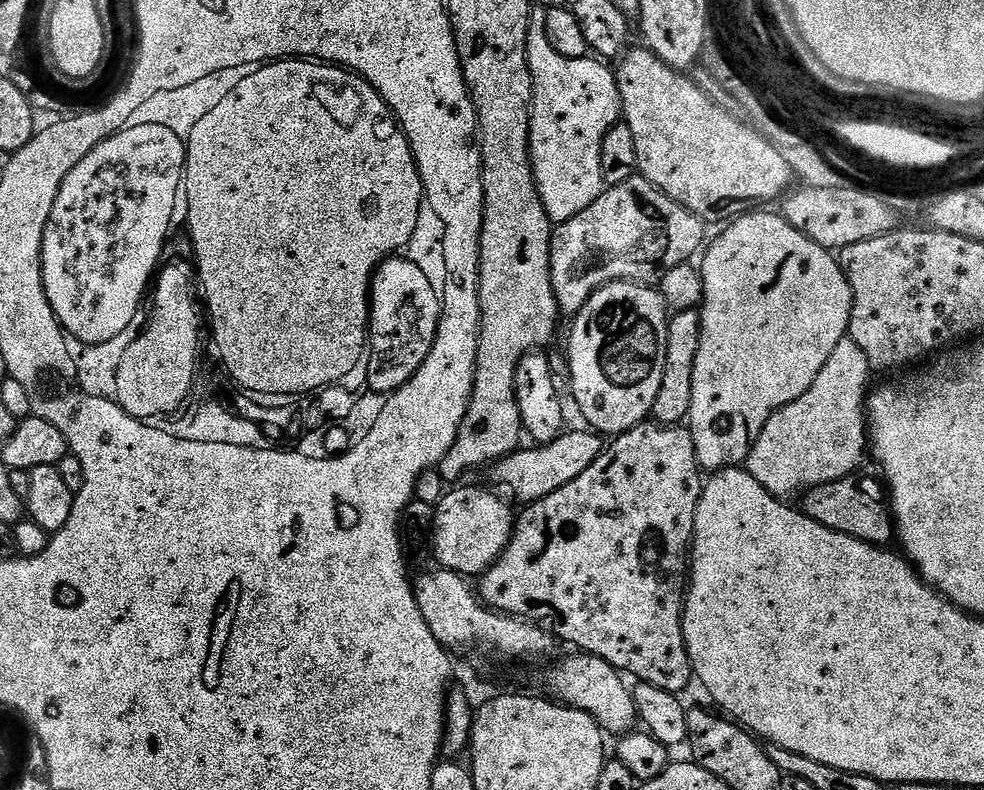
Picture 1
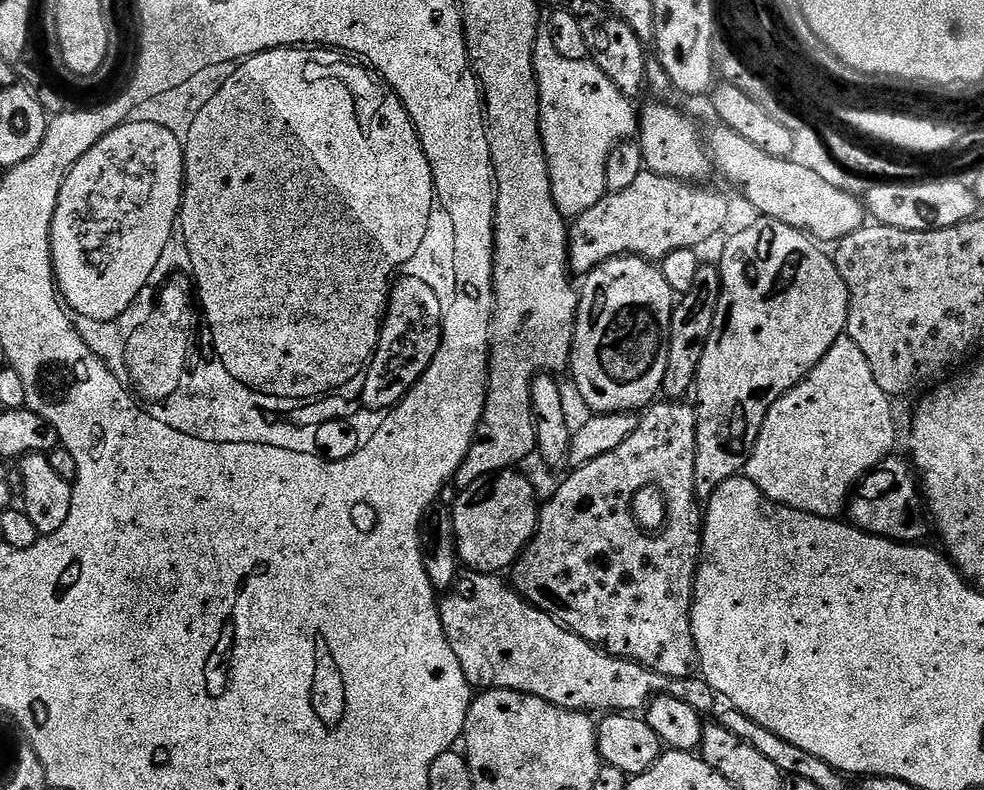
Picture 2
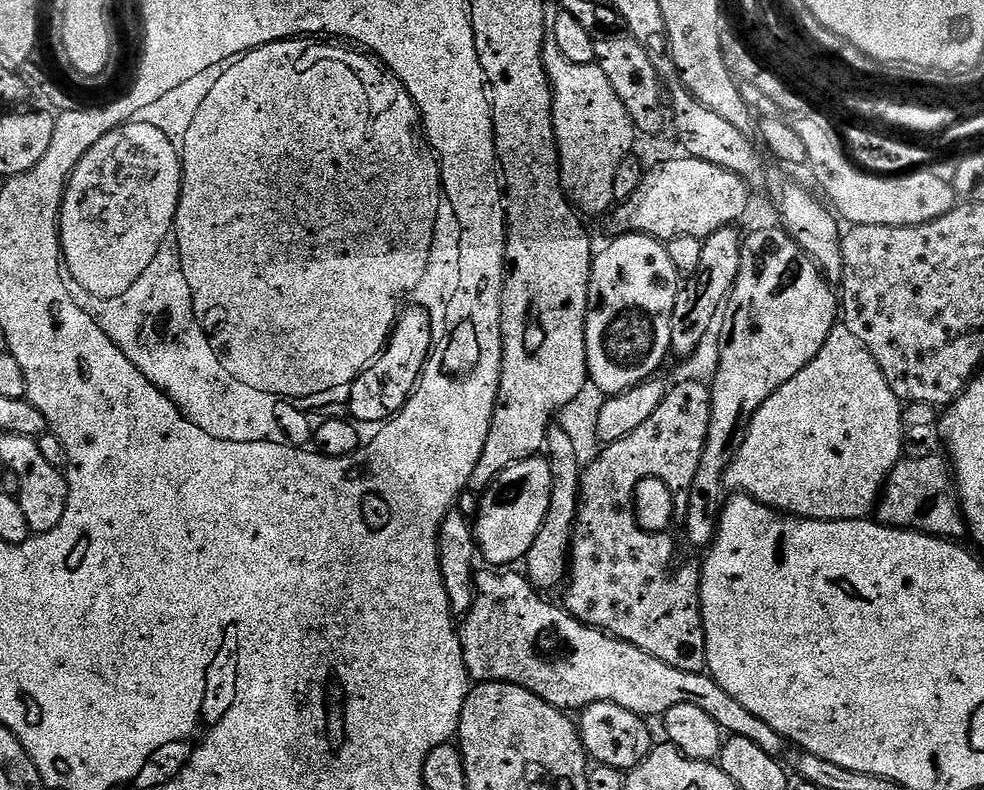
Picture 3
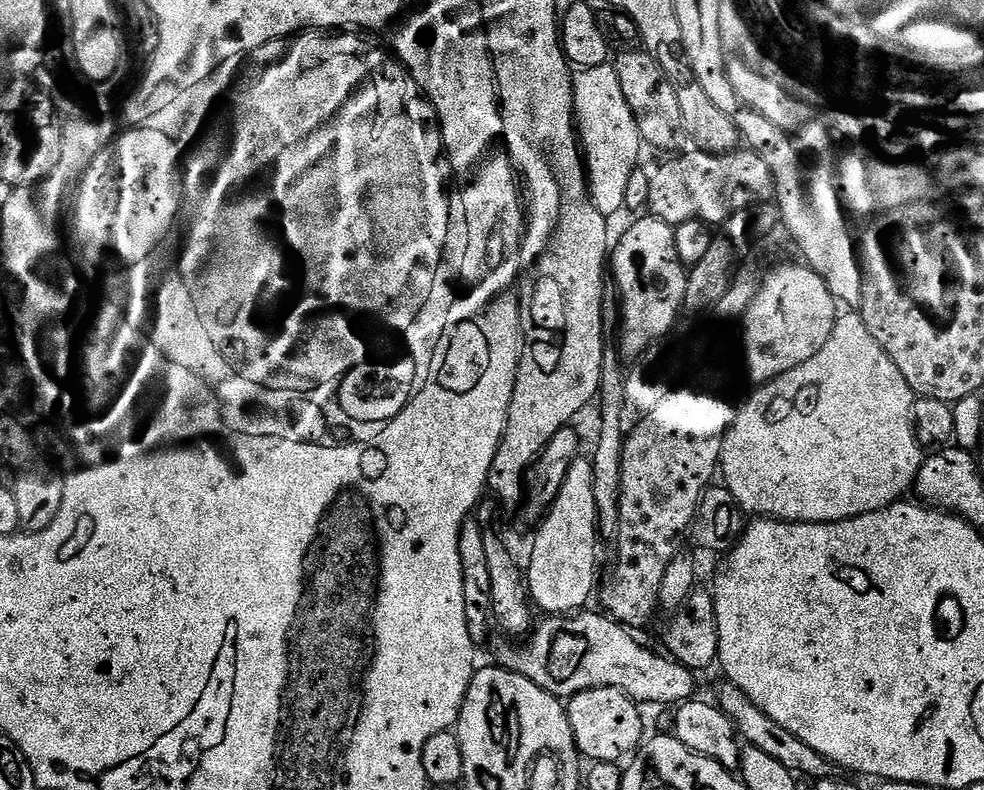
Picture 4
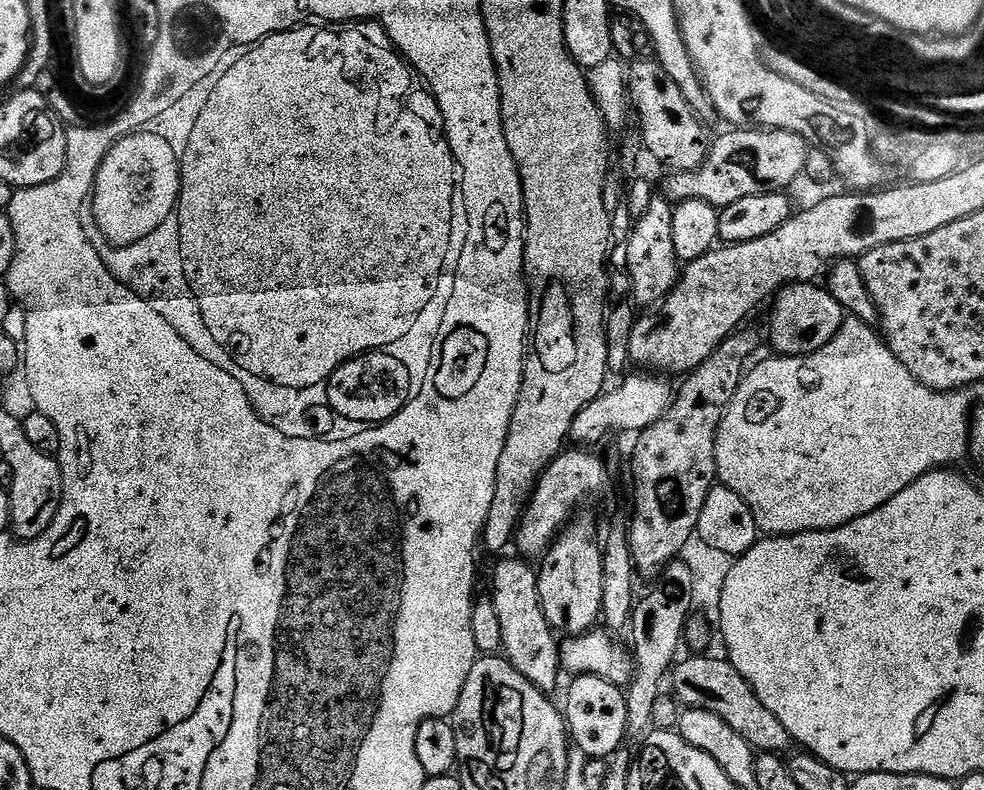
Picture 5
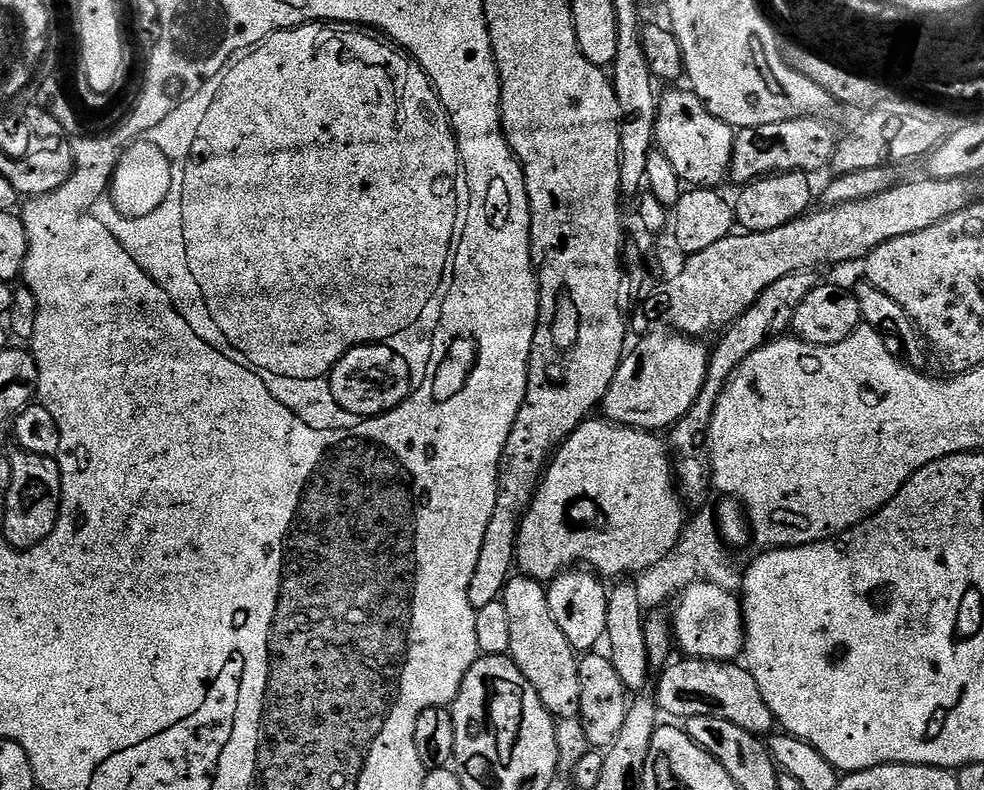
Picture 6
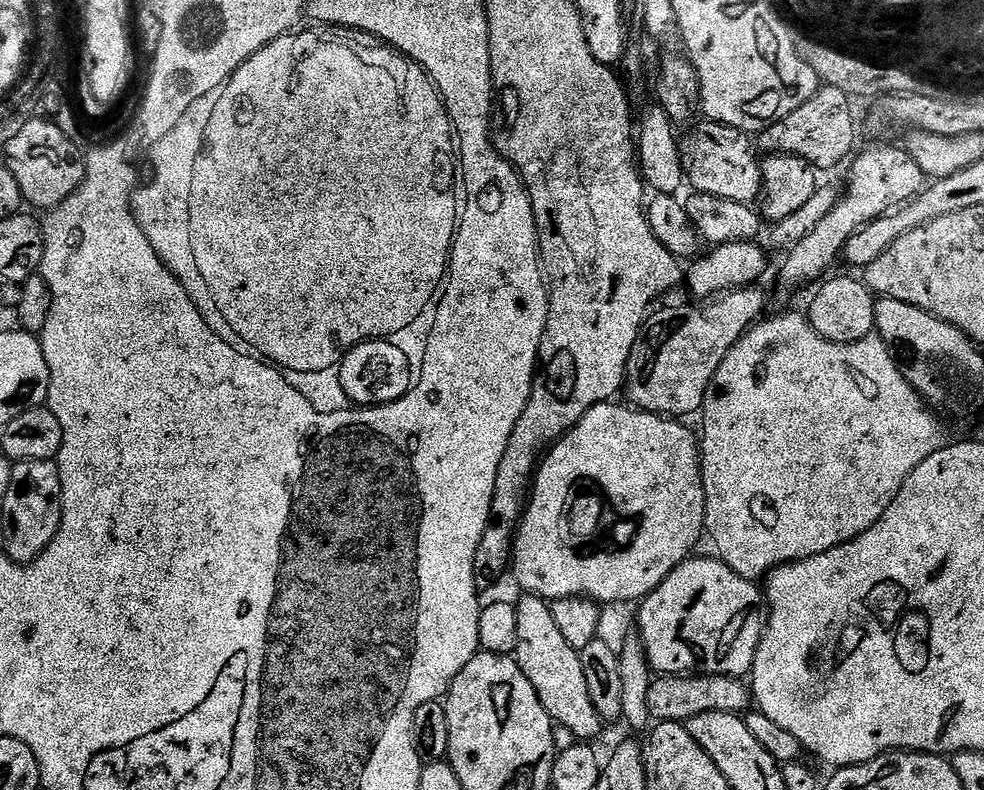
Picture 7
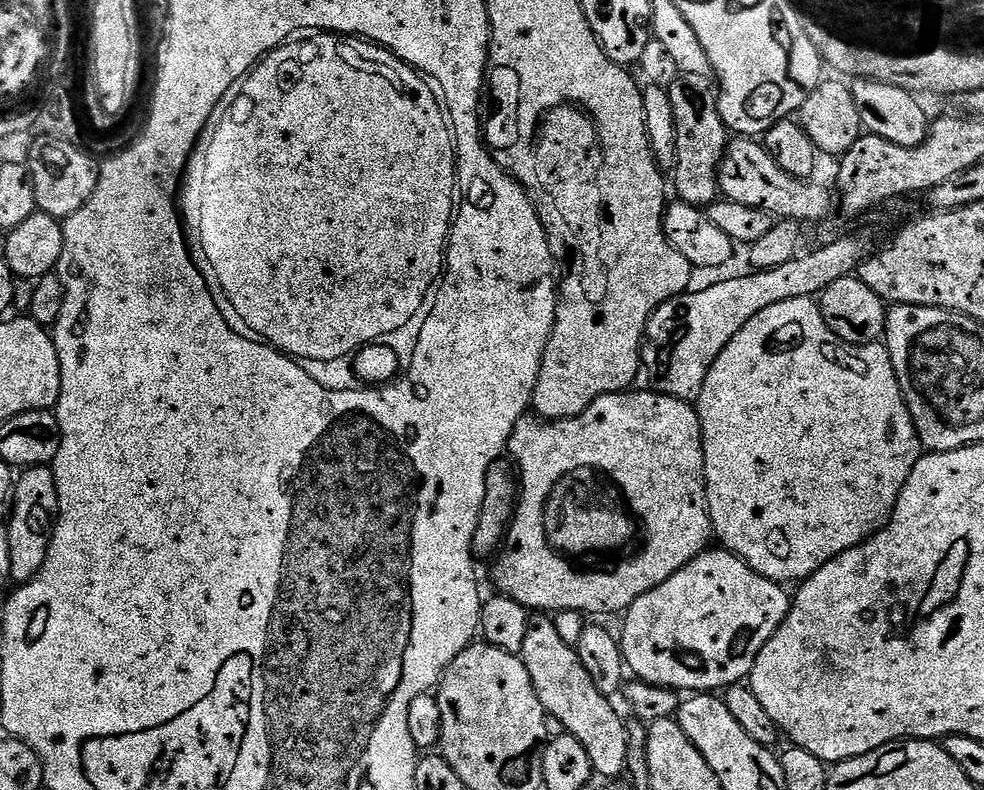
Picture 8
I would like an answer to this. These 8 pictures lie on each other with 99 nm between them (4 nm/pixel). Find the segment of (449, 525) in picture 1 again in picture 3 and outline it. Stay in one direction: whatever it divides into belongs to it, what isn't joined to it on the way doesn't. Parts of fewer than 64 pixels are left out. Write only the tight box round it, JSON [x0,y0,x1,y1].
[474,454,552,566]

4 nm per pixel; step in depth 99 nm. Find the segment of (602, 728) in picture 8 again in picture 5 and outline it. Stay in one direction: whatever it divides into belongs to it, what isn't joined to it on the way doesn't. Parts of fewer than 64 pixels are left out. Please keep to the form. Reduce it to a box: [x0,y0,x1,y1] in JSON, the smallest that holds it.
[490,559,562,693]

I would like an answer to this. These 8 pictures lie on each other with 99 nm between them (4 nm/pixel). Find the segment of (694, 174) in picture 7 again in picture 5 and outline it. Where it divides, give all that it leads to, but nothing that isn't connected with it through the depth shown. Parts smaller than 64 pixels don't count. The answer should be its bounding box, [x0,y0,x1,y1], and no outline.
[626,58,710,173]

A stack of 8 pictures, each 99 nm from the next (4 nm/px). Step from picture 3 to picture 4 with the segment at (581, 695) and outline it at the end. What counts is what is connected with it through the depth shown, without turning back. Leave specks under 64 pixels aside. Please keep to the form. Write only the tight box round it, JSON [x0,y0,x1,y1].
[499,610,697,706]

